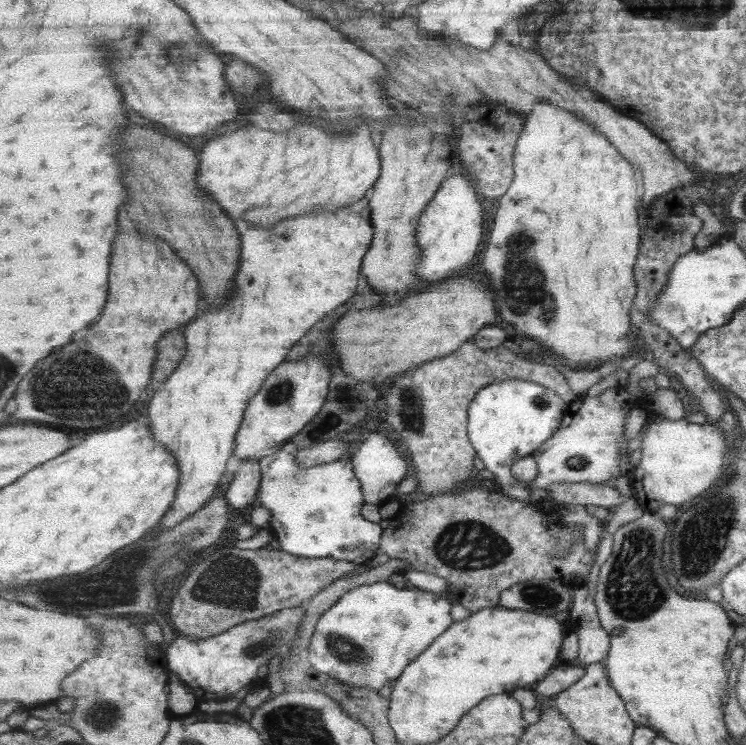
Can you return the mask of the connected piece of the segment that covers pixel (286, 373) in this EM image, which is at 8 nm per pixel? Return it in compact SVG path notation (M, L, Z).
M313 354L293 362L283 361L274 371L271 371L262 389L247 405L246 415L236 438L235 456L240 459L240 462L244 458L260 460L265 456L271 456L290 443L322 411L329 394L329 380L331 380L331 362L327 362L327 358L323 356L313 356Z

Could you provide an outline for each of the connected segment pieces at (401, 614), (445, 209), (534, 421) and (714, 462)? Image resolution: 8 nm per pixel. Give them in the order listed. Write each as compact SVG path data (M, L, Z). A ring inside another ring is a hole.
M379 582L363 584L346 592L335 606L332 606L316 626L313 641L308 651L310 666L317 672L327 674L351 686L366 686L377 692L391 682L397 683L405 668L417 660L454 622L451 616L453 602L432 592L421 589L399 589L394 584Z
M458 159L454 160L454 164L456 166L451 168L451 173L423 211L416 232L418 245L422 248L418 275L421 280L428 282L443 280L447 276L468 270L467 266L473 260L481 242L481 206L473 192L472 180L463 172Z
M508 378L489 384L474 396L467 411L467 436L471 444L474 445L477 458L484 464L484 468L494 476L491 480L495 482L495 485L500 488L503 494L524 503L528 502L532 486L527 487L515 480L514 475L510 472L510 466L515 459L530 455L555 432L566 406L567 403L563 402L559 395L555 394L550 388L518 378Z
M648 408L647 416L649 418L658 415L659 417L655 417L655 419L646 423L642 428L645 428L645 433L643 433L643 438L641 439L641 459L639 460L639 463L635 465L634 467L631 467L629 476L631 481L631 488L632 488L632 498L634 498L639 504L639 507L643 509L643 511L649 511L649 512L656 512L659 507L662 504L673 504L673 506L679 506L679 504L687 504L687 500L691 500L691 498L695 498L695 496L701 496L705 490L709 490L713 484L717 484L717 480L723 476L723 474L730 473L729 471L729 464L728 464L728 449L729 449L729 442L728 437L723 434L723 432L716 426L716 423L711 423L710 421L707 421L704 424L695 424L691 423L683 419L679 420L667 420L665 416L662 416L661 414L656 414Z

